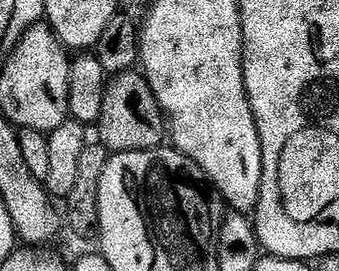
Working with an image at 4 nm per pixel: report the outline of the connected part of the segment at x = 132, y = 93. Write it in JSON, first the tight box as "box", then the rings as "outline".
{"box":[98,69,166,152],"outline":[[[127,69],[119,72],[116,79],[107,84],[104,88],[104,104],[100,113],[98,134],[104,140],[105,145],[113,152],[133,151],[142,147],[150,147],[161,142],[160,134],[166,131],[166,116],[160,109],[160,102],[154,97],[147,79],[136,69]]]}

